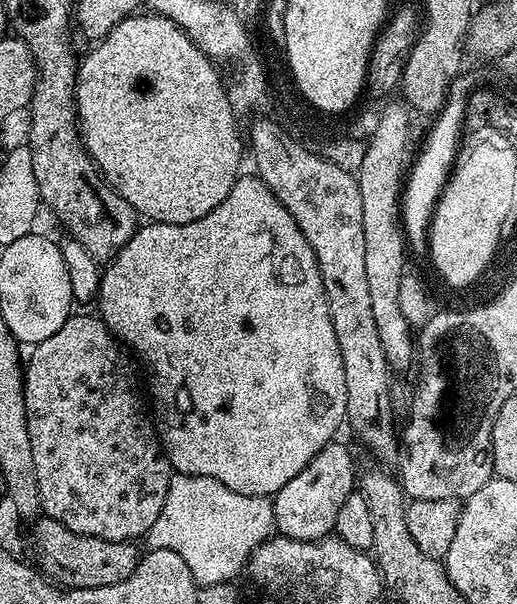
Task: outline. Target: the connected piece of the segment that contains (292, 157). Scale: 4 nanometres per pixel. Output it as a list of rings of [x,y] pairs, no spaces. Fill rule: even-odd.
[[[261,118],[256,123],[256,132],[254,133],[254,144],[256,145],[256,157],[253,162],[255,165],[256,175],[260,176],[261,180],[267,185],[279,198],[279,202],[283,202],[283,206],[288,210],[295,222],[299,226],[301,233],[307,238],[307,242],[311,246],[311,250],[315,250],[315,258],[317,265],[321,271],[323,278],[323,286],[327,294],[327,302],[329,303],[329,313],[331,314],[331,324],[335,326],[335,338],[339,338],[339,346],[337,351],[343,354],[343,374],[347,378],[347,410],[345,415],[347,417],[348,427],[353,427],[353,432],[370,448],[373,452],[382,452],[383,455],[389,456],[398,451],[399,448],[399,428],[398,425],[393,425],[393,392],[389,389],[389,374],[391,375],[391,367],[384,356],[383,345],[379,340],[378,327],[375,326],[374,311],[371,306],[370,287],[367,286],[367,273],[366,273],[366,247],[363,240],[363,198],[360,196],[360,186],[354,186],[352,180],[349,180],[343,172],[339,172],[337,168],[330,167],[329,164],[322,164],[321,160],[314,159],[313,156],[306,155],[299,147],[294,147],[290,140],[284,139],[278,133],[277,128],[274,128],[270,122],[265,118]]]

